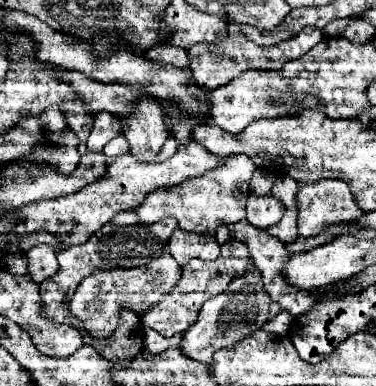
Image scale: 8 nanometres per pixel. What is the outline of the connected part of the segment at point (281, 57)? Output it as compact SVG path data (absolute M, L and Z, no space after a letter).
M305 27L299 35L287 39L287 41L275 45L275 47L259 47L253 41L249 41L243 33L229 31L229 35L217 45L199 43L199 45L189 49L193 79L195 79L195 83L199 83L199 87L207 87L211 91L211 89L217 89L221 85L227 85L231 79L235 79L239 73L243 73L247 69L259 69L259 71L279 69L279 67L283 67L283 63L287 63L291 59L299 59L299 55L305 55L321 39L323 39L323 33L319 29Z

